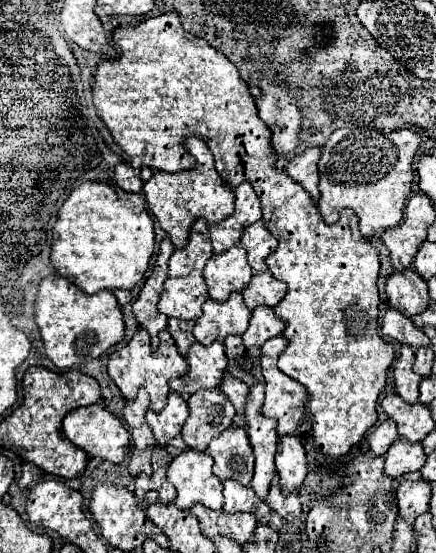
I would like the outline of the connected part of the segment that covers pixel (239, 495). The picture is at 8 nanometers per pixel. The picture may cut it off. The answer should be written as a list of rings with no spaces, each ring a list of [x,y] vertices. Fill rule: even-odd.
[[[225,479],[223,481],[223,511],[225,513],[237,513],[237,511],[249,511],[253,515],[257,515],[259,521],[267,523],[272,529],[277,532],[282,527],[281,517],[267,507],[265,501],[261,501],[257,495],[253,495],[253,489],[247,485],[241,485],[233,479]]]

